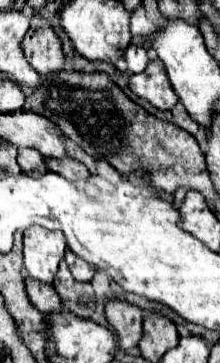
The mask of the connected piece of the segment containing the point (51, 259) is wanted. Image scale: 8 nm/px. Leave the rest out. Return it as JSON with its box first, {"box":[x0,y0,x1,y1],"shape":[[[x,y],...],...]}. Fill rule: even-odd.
{"box":[23,226,65,284],"shape":[[[31,226],[23,234],[23,266],[25,274],[51,284],[59,262],[65,256],[65,236],[55,230]]]}

